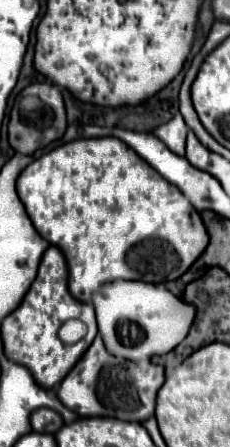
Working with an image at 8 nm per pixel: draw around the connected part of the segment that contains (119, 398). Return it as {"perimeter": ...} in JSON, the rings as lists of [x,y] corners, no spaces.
{"perimeter":[[[97,335],[93,345],[81,357],[81,361],[69,371],[69,375],[65,377],[65,381],[59,387],[57,395],[59,395],[61,403],[65,403],[65,407],[79,413],[81,417],[115,417],[121,421],[139,421],[141,423],[153,415],[155,397],[157,397],[157,391],[161,389],[163,381],[165,381],[165,373],[163,373],[161,365],[153,365],[147,359],[145,361],[125,361],[121,357],[113,357],[111,353],[107,353],[101,337]]]}

